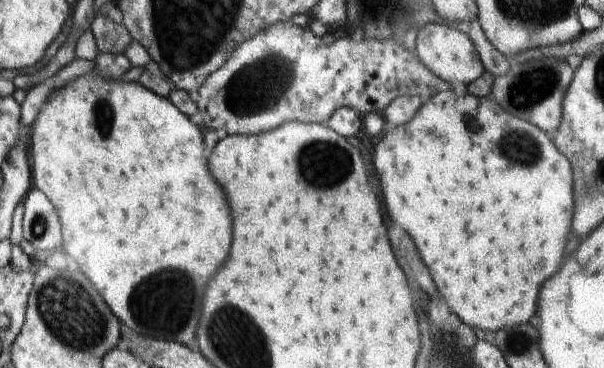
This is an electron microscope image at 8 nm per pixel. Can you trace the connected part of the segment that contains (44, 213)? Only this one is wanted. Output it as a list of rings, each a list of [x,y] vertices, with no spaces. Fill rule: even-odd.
[[[38,188],[29,189],[23,198],[22,231],[24,240],[35,250],[55,251],[62,248],[60,221],[54,205]]]

